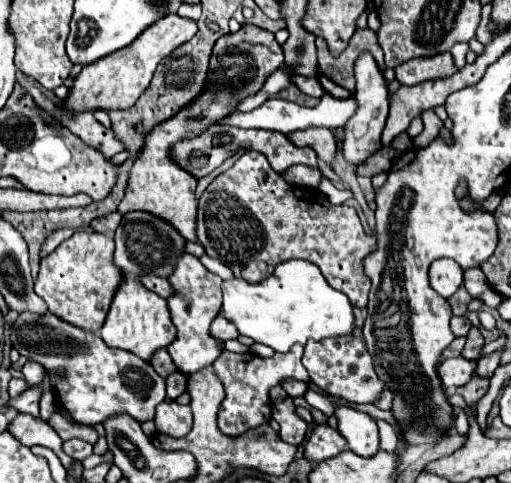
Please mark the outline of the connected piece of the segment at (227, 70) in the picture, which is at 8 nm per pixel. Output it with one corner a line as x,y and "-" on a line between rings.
242,26
236,34
222,36
212,52
210,58
210,72
208,72
208,88
204,94
198,96
198,100
184,110
180,110
170,120
158,124
150,136
146,138
146,146
140,152
140,158
134,160
126,196
118,206
120,214
142,210
158,216
160,220
166,220
170,226
174,226
180,236
184,236
188,242
196,242
196,210
198,200
194,196
196,192
196,178
184,172
178,164
174,164
168,156
168,150
174,142
184,138
194,138
220,118
228,116
242,98
256,94
266,78
276,72
278,68
284,68
284,54
282,46
278,46
272,32
262,30
258,26

